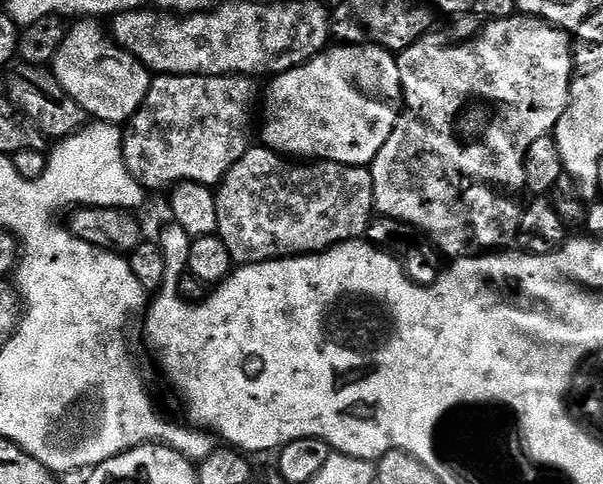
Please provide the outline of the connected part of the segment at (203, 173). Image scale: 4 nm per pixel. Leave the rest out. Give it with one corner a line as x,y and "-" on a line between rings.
157,75
149,82
149,90
145,96
145,102
139,107
139,111
134,115
133,120
128,122
127,128
123,133
125,142
125,161
135,170
142,186
146,190
165,189
172,190
174,185
182,185
185,181
199,183
217,187
221,185
224,178
228,175
233,167
251,148
252,137
255,137
255,122
259,117
259,89
257,93
258,82
251,77
179,77
176,75

